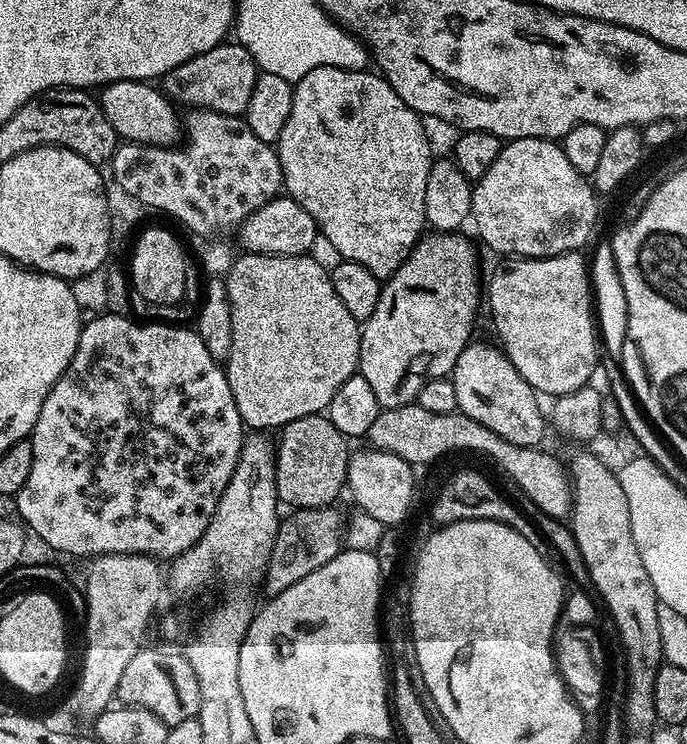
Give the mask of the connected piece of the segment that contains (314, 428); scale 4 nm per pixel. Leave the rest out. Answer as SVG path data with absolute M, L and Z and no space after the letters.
M321 414L318 416L307 416L306 418L298 418L294 422L290 422L279 433L280 444L278 440L278 447L276 448L276 494L281 501L284 500L289 504L289 509L295 510L298 508L326 508L337 503L336 499L340 496L340 491L345 491L348 482L348 458L350 455L349 437L344 436L338 430L334 430L334 426L328 421L327 415Z

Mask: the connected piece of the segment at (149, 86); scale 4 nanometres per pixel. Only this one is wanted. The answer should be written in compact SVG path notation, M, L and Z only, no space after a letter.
M119 80L113 84L103 85L99 89L98 99L102 114L106 114L106 122L114 126L116 135L121 141L172 146L181 139L181 117L178 112L176 116L177 109L173 101L169 100L155 83L143 80Z

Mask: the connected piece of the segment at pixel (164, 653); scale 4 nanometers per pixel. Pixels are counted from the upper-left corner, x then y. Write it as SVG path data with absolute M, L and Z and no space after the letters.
M144 646L141 647L138 654L134 654L134 658L130 658L126 670L122 670L122 682L118 682L116 696L125 704L132 704L136 708L145 708L154 714L158 714L158 718L162 718L171 726L178 722L195 720L199 717L202 693L198 690L198 677L194 674L194 666L190 666L190 662L185 658L183 651L177 650L175 652L172 649L175 647L164 647L168 648L148 648L148 646Z

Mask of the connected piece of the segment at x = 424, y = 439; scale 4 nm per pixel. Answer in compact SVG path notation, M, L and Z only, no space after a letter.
M415 402L401 408L386 408L380 411L378 418L374 418L374 426L370 426L366 440L371 447L390 454L398 454L398 458L402 458L406 463L413 466L428 464L431 460L446 455L447 452L481 452L482 455L496 460L497 466L524 491L525 498L537 508L537 513L564 518L572 511L572 481L562 460L560 464L558 457L543 452L543 447L540 446L534 448L514 446L510 442L498 438L498 434L486 430L486 426L474 422L474 418L465 416L459 410L450 414L432 414L430 410L422 410L422 406Z

